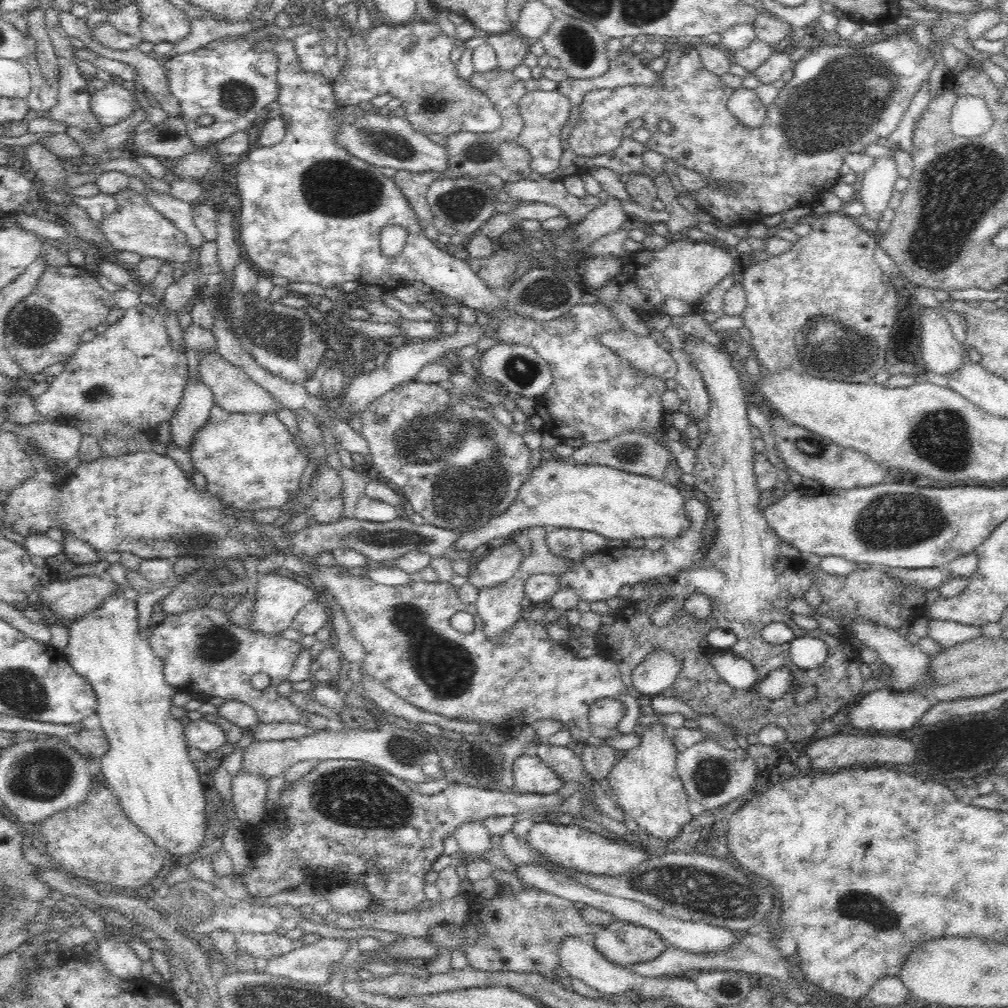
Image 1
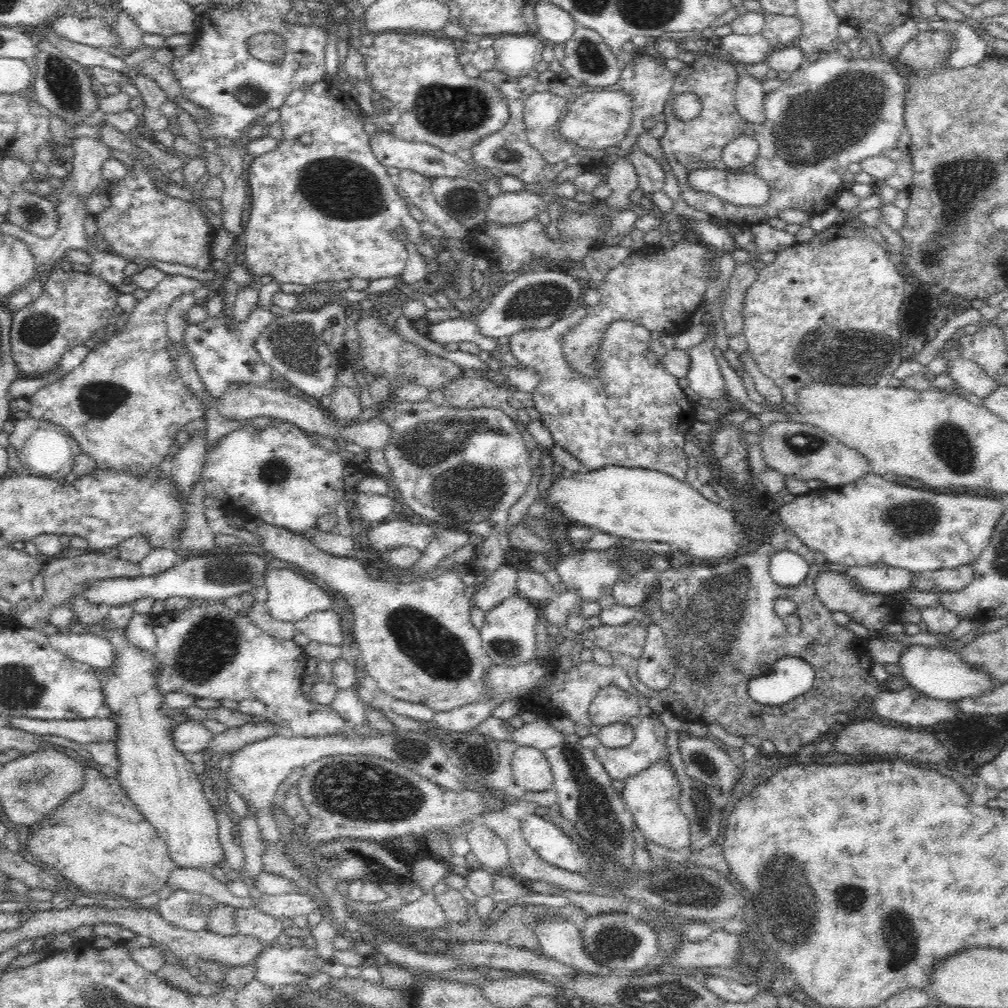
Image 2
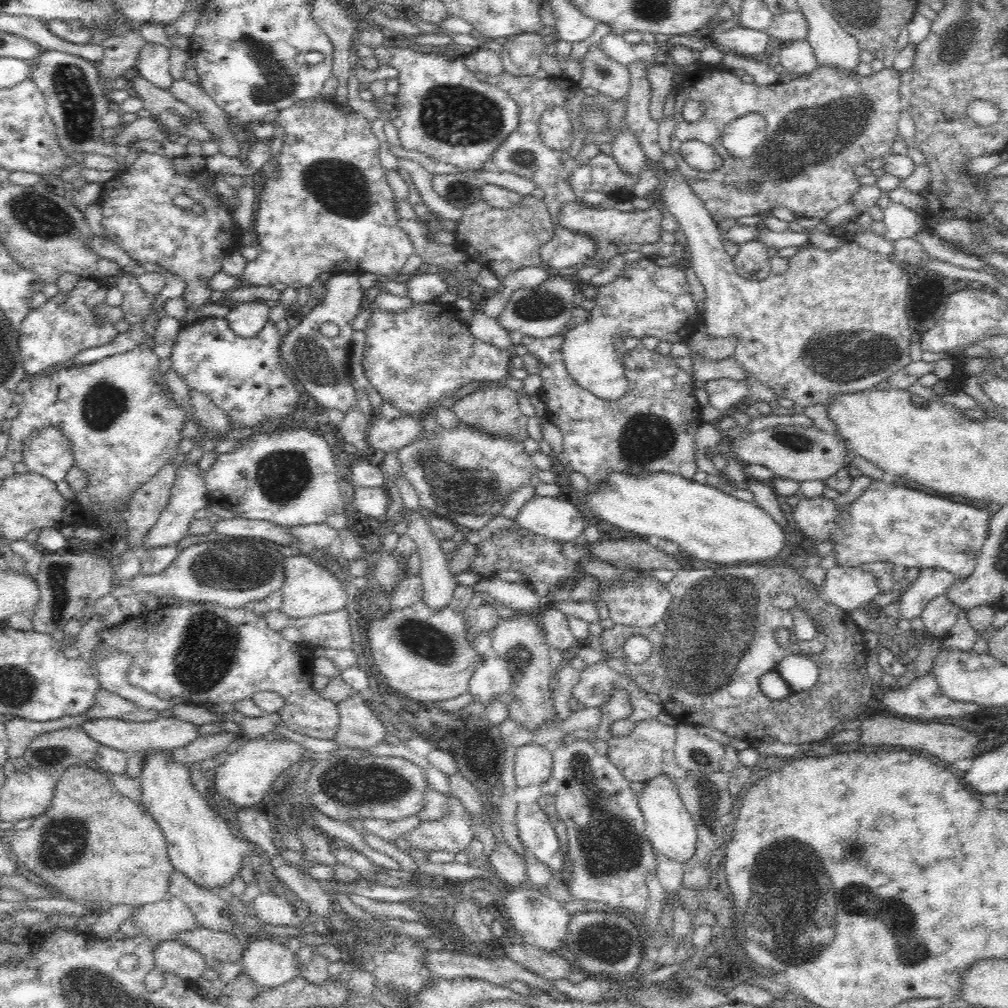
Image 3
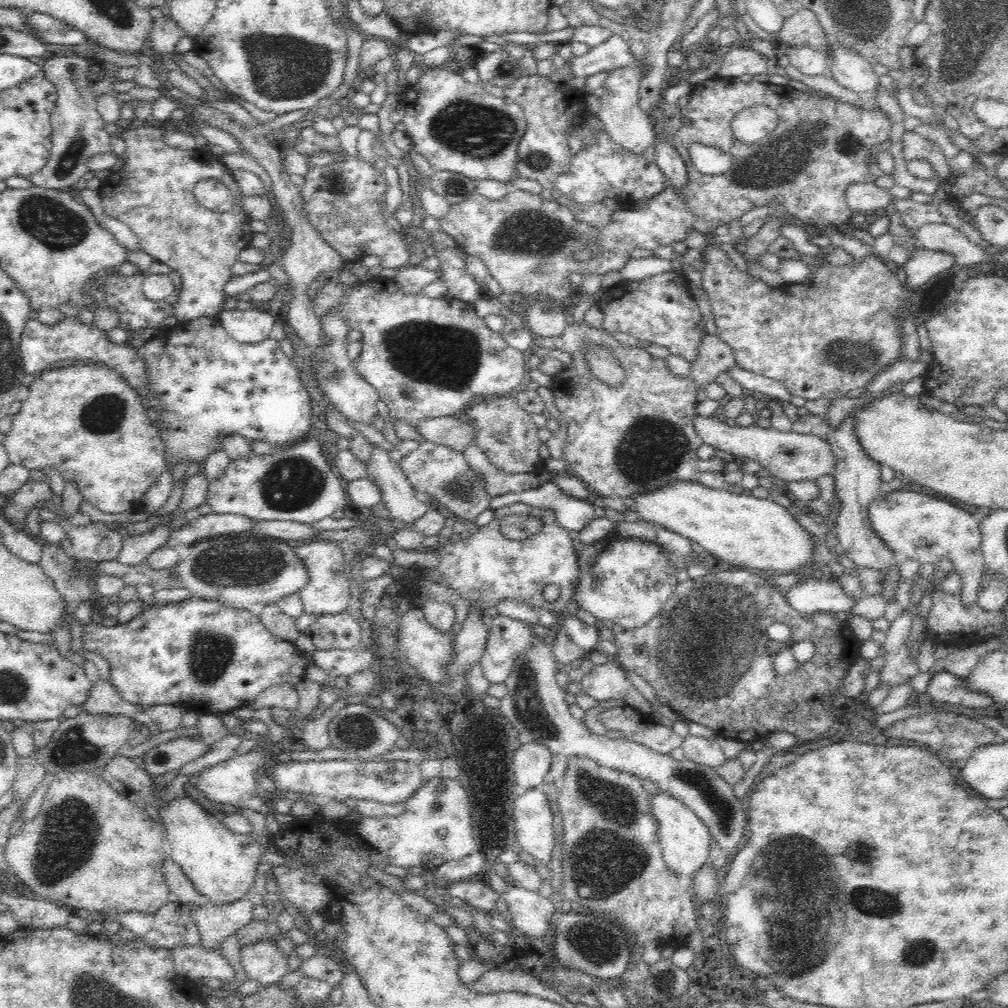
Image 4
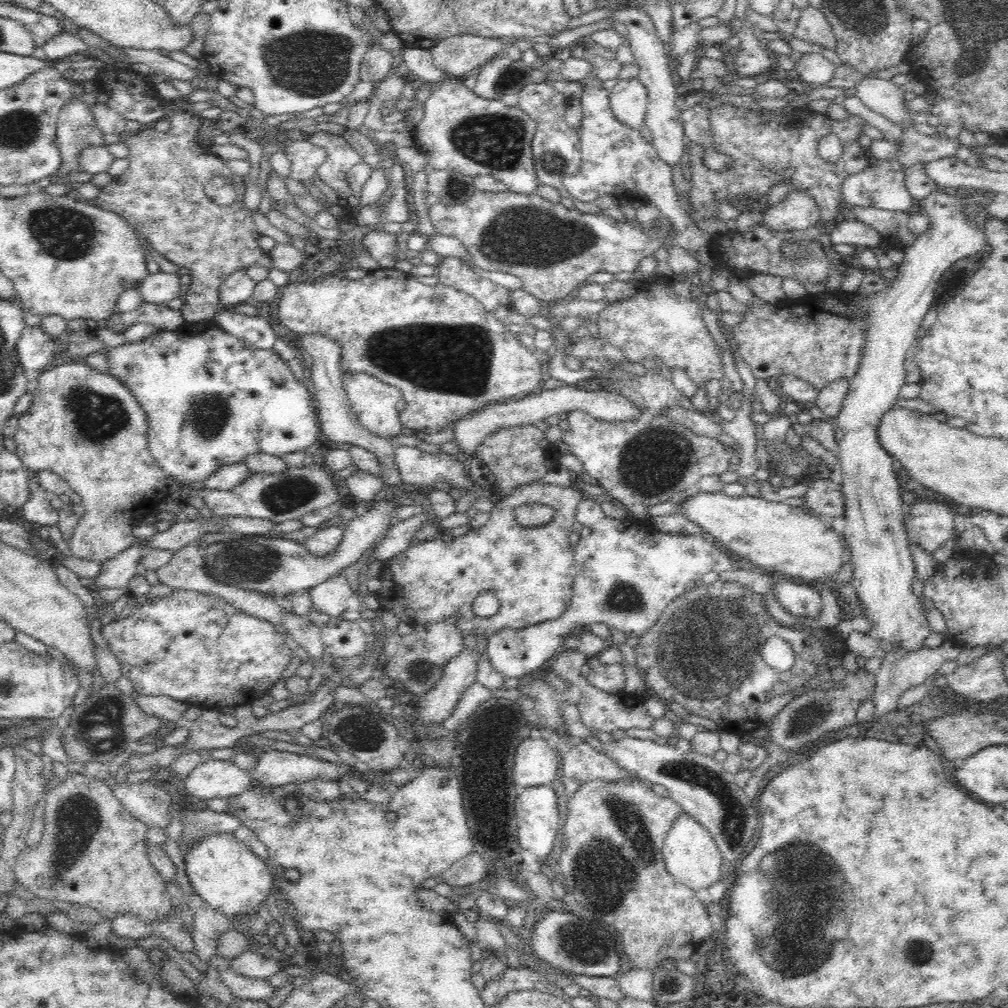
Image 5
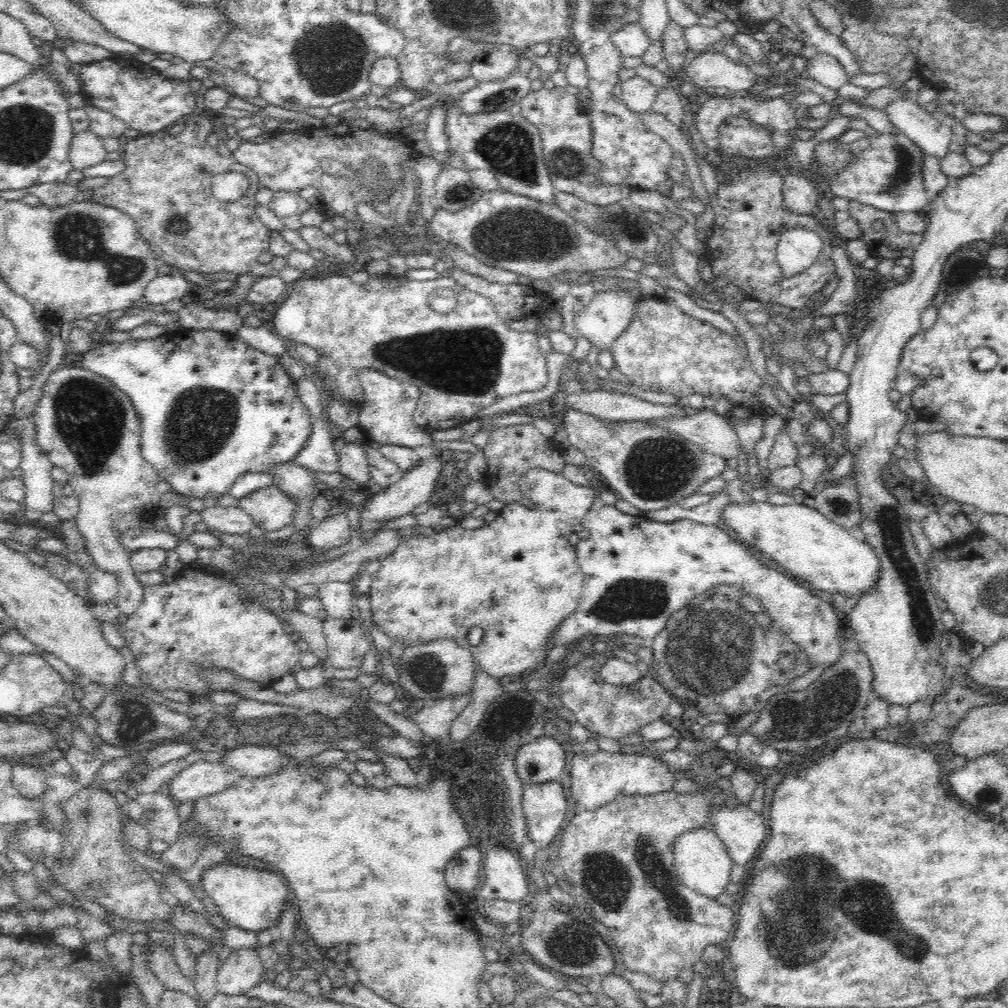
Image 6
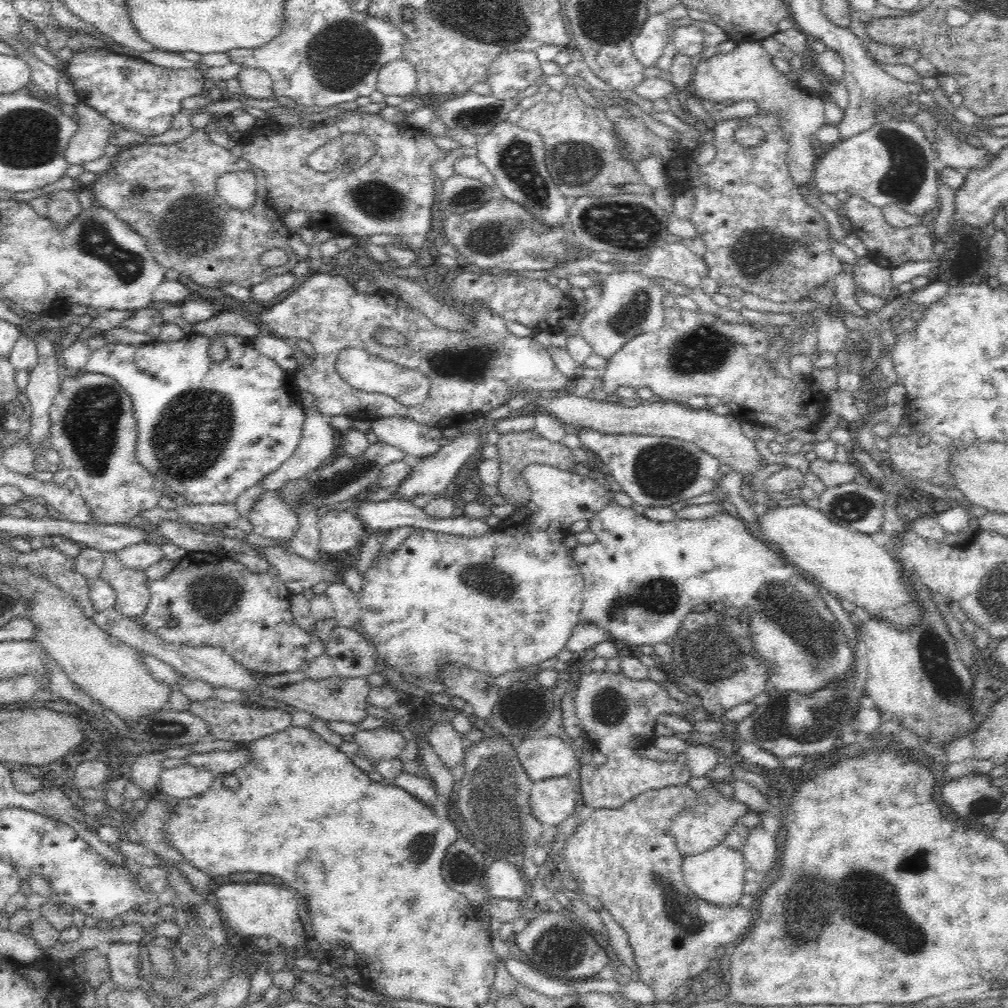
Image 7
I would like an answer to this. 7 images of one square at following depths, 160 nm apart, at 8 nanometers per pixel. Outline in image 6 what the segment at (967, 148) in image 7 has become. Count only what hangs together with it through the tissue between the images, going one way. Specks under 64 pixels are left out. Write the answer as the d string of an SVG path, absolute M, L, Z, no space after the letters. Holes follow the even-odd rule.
M898 98L888 105L885 113L895 128L932 158L944 158L950 152L948 146L957 140L948 122L914 101Z

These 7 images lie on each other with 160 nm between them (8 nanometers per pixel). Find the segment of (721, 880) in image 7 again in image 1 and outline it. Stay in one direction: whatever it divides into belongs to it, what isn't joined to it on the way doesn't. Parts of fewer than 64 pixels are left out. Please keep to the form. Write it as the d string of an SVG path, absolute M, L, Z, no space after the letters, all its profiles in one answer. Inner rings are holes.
M652 724L649 727L641 728L642 742L638 748L628 751L618 764L612 767L611 773L607 776L613 798L622 808L627 819L632 818L640 827L640 830L654 838L659 838L664 842L675 841L685 829L688 829L693 817L688 811L688 795L683 787L681 778L677 773L676 758L679 752L675 751L671 736L666 733L662 724Z

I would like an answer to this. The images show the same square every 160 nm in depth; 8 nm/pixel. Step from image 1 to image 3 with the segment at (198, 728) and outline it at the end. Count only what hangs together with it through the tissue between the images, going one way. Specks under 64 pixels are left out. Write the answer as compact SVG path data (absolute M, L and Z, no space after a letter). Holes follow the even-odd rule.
M174 717L160 718L150 722L132 722L124 719L92 720L82 724L82 729L96 739L100 745L125 752L158 753L162 750L170 751L185 746L198 736L196 725Z

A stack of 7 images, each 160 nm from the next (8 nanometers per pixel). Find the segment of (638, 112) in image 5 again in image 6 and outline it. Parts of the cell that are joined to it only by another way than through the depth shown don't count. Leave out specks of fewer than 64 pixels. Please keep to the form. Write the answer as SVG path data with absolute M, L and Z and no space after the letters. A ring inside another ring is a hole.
M639 75L627 78L619 85L622 88L620 98L623 104L641 115L651 110L659 94L659 89L654 84Z

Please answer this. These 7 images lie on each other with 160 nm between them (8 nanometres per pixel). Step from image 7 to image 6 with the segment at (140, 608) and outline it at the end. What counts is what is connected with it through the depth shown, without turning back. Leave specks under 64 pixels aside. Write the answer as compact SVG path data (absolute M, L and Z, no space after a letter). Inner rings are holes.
M82 366L76 368L61 368L50 374L50 377L46 380L43 386L43 397L37 402L37 407L35 408L35 413L33 414L33 421L36 423L37 430L37 441L42 447L42 450L48 455L50 462L53 464L54 469L63 468L68 475L67 482L70 487L74 490L74 495L79 500L79 513L75 516L74 521L76 521L78 530L81 532L81 536L84 537L88 552L92 556L93 561L98 569L102 571L108 571L108 573L114 573L116 575L116 581L118 581L118 590L115 598L116 606L118 610L126 617L136 612L138 606L143 599L143 584L138 580L135 570L130 566L128 562L130 558L131 551L126 550L122 547L122 543L118 541L118 536L128 530L128 528L140 527L140 522L153 518L154 512L160 508L160 502L162 502L162 497L164 494L171 491L168 482L163 478L160 478L156 469L148 464L141 454L140 448L140 421L138 418L138 413L135 411L135 406L132 405L130 397L124 394L119 388L110 382L107 378L101 377L98 374L94 374L92 371L84 369Z

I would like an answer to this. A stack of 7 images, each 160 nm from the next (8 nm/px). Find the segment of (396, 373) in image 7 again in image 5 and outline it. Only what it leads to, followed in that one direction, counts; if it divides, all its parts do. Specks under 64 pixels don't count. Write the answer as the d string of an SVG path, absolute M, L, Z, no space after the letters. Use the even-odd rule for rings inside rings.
M343 373L343 383L352 410L357 414L357 419L368 433L391 440L402 434L405 428L400 422L403 394L397 386L392 386L366 373Z

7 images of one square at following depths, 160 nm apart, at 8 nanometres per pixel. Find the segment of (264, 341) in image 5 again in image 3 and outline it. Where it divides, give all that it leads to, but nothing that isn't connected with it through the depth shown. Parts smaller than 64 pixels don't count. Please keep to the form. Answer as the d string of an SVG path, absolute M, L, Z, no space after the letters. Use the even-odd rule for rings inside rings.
M256 301L236 304L224 317L234 335L241 338L258 338L268 322L268 314L270 303Z

